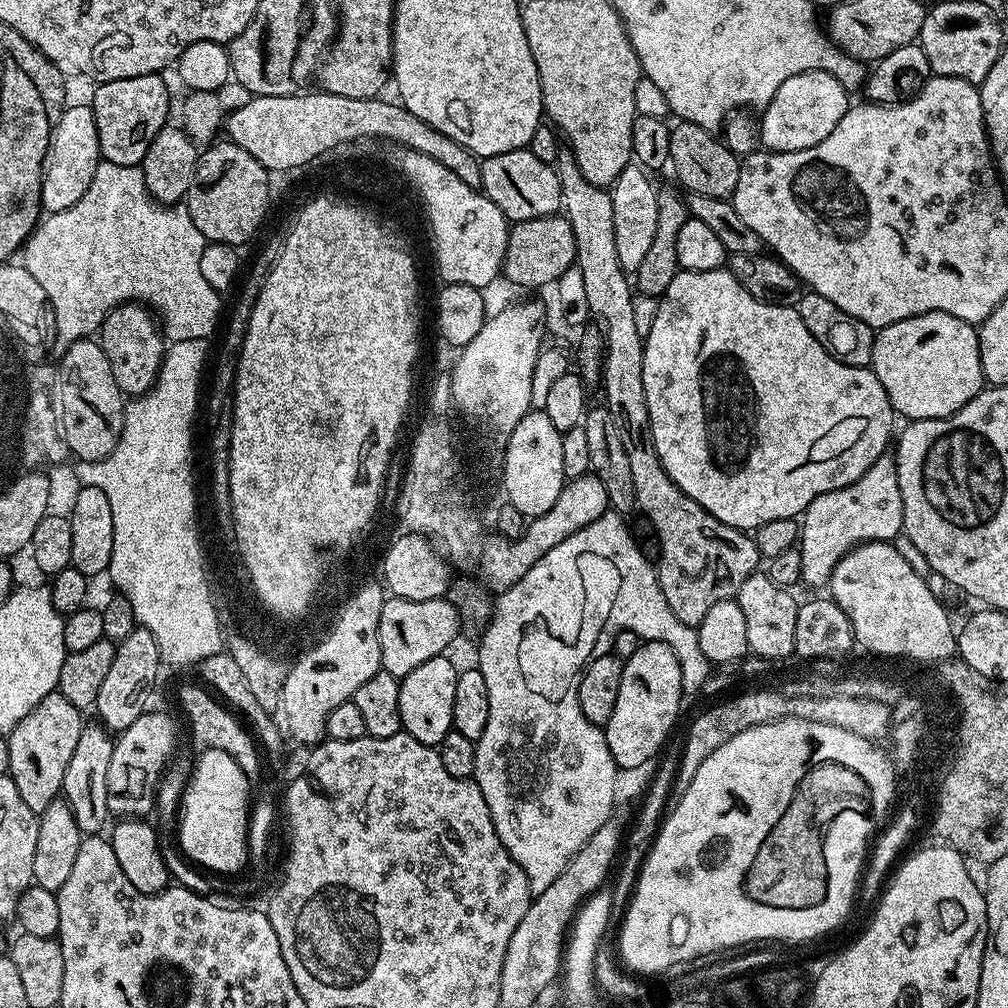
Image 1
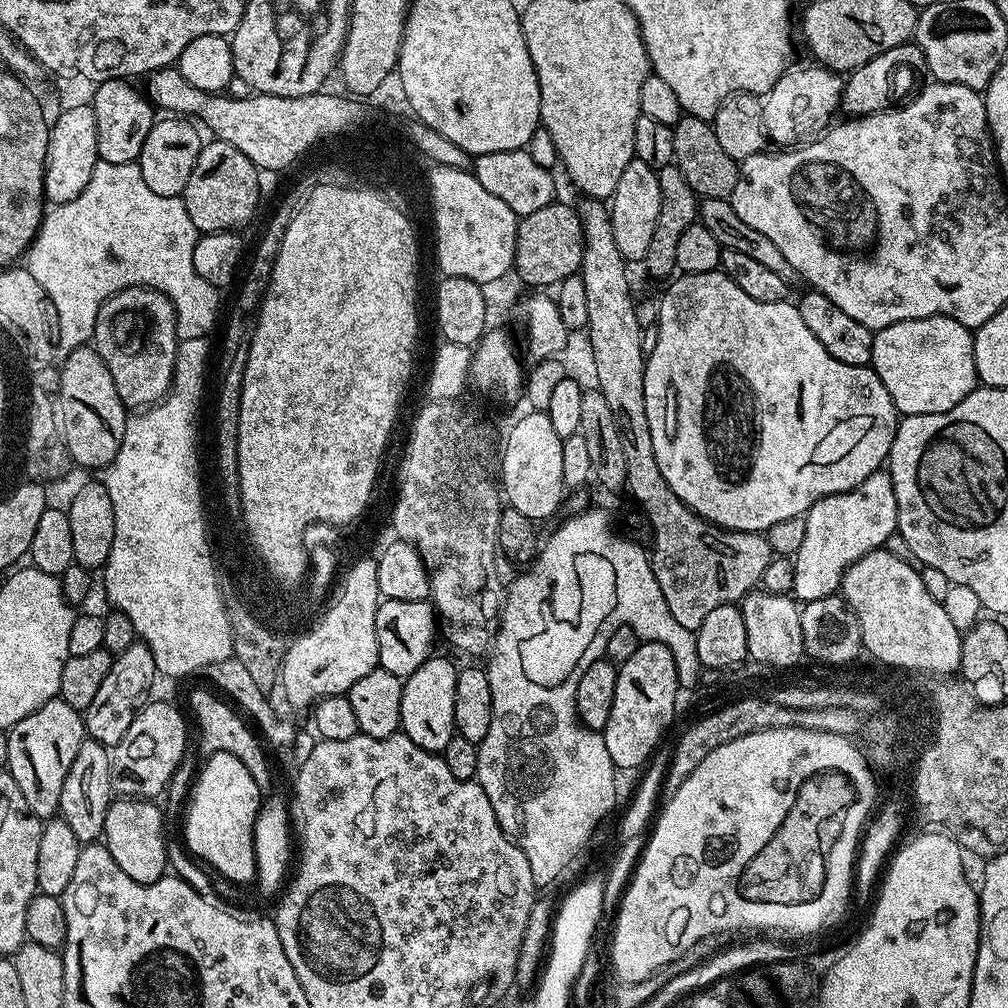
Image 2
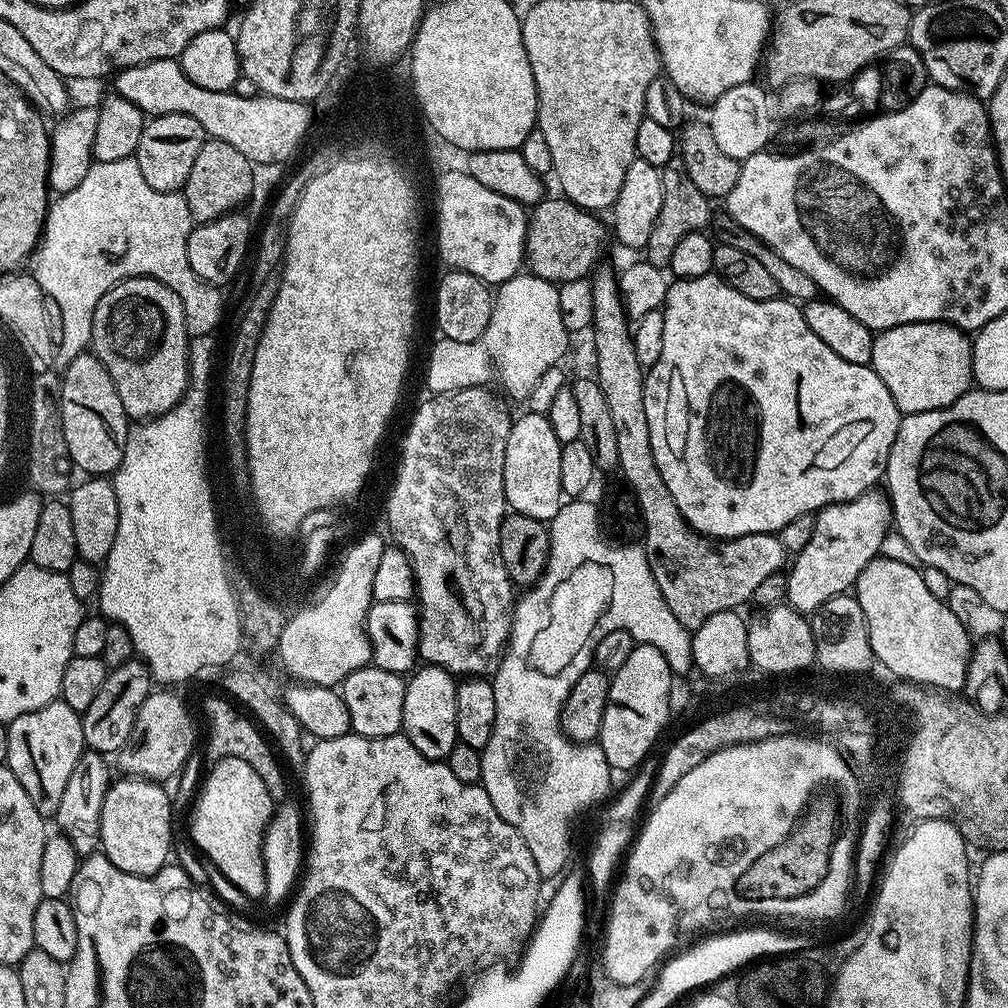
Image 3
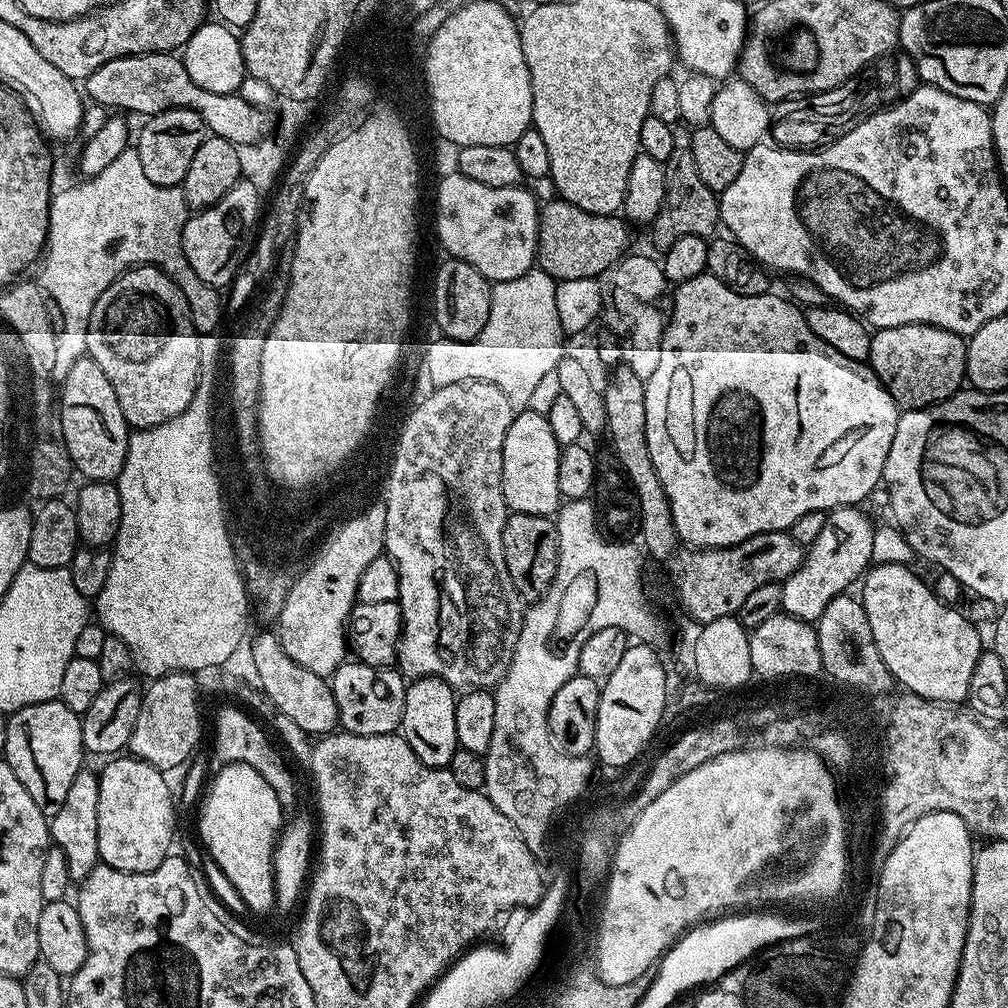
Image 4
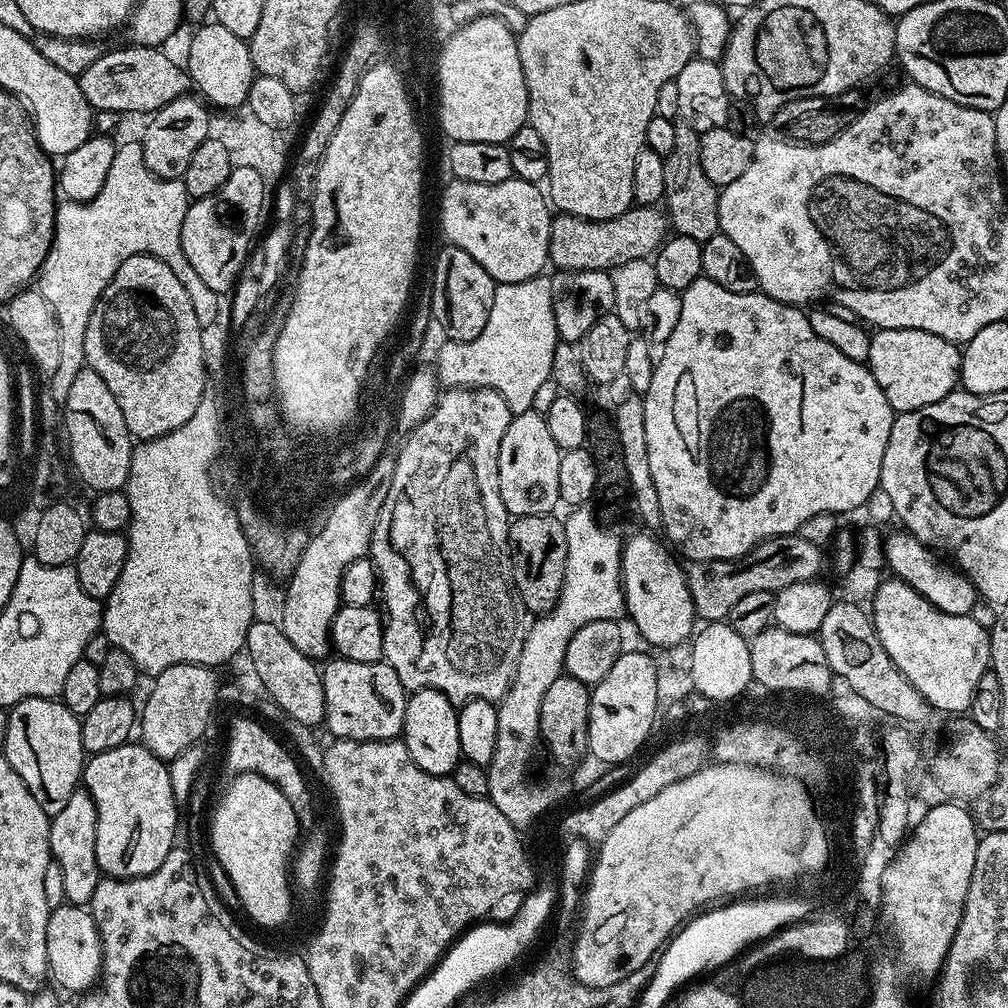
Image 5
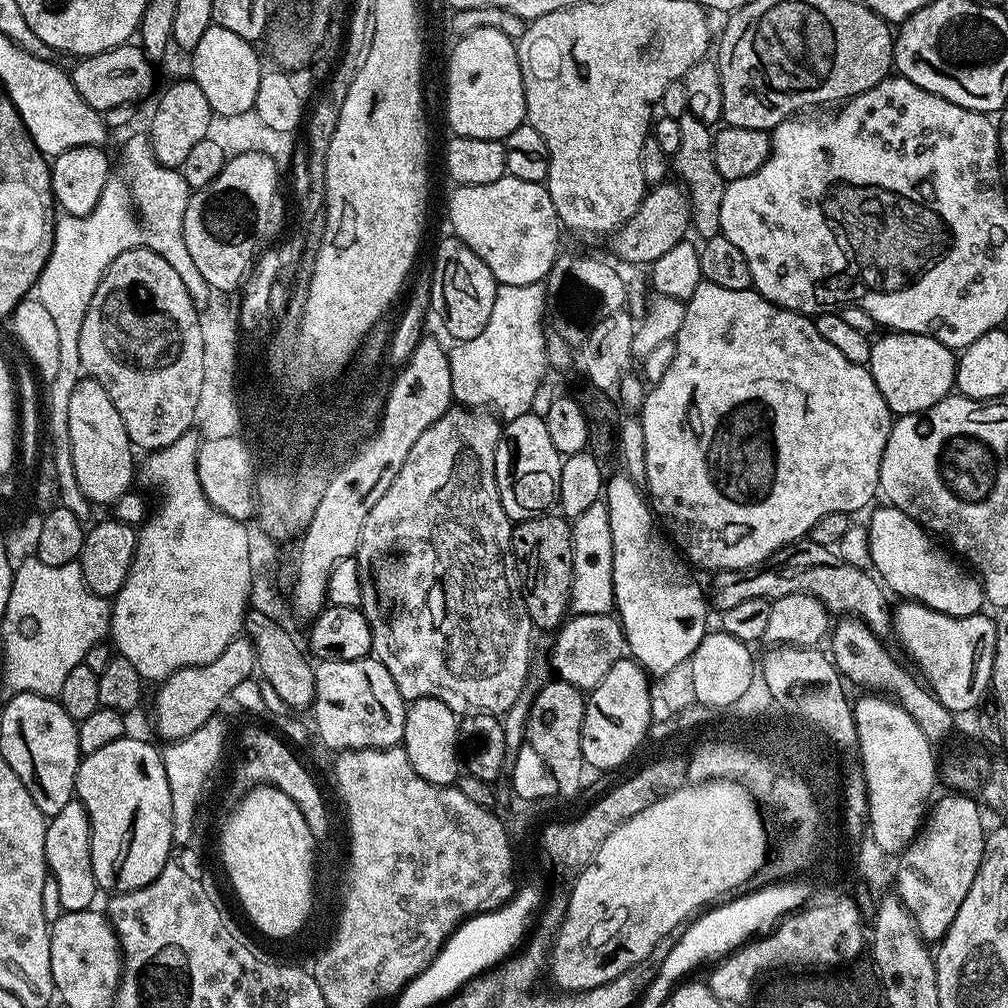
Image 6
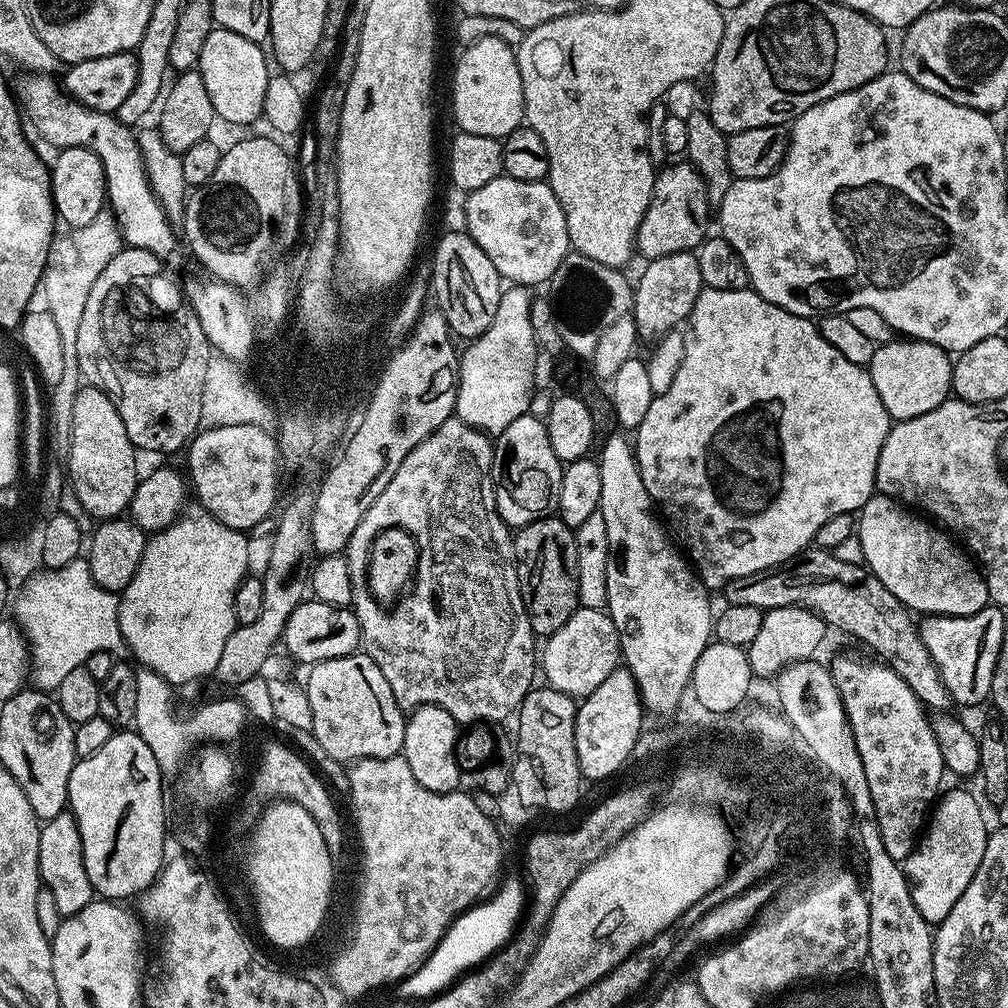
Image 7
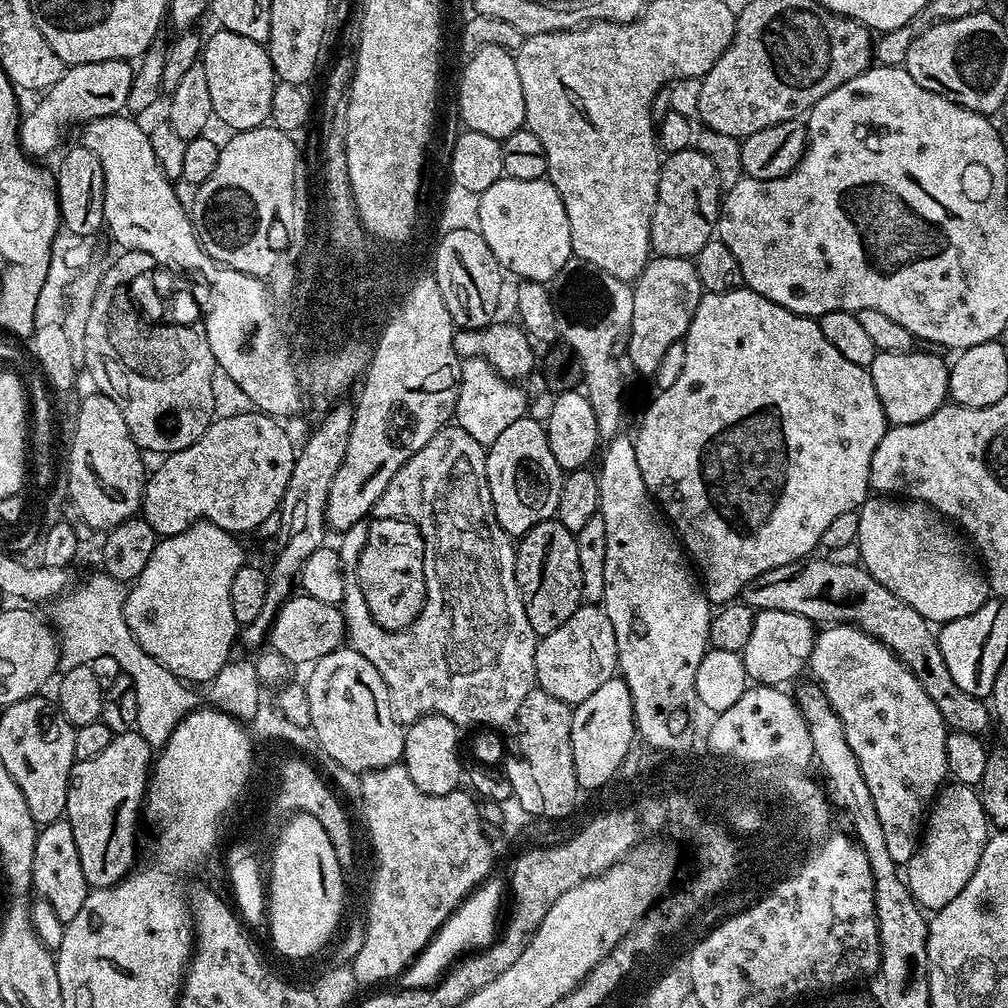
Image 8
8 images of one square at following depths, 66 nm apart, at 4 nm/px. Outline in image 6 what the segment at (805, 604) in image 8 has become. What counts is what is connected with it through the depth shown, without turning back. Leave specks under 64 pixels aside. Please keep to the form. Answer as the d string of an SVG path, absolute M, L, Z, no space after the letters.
M808 538L779 548L770 559L763 560L761 564L739 572L718 572L711 580L710 604L720 612L730 610L730 606L738 606L749 598L773 601L790 594L805 593L822 601L829 613L840 612L841 615L860 619L878 637L886 638L892 632L892 612L890 604L888 608L883 585L869 571L846 563L833 549L811 542Z

